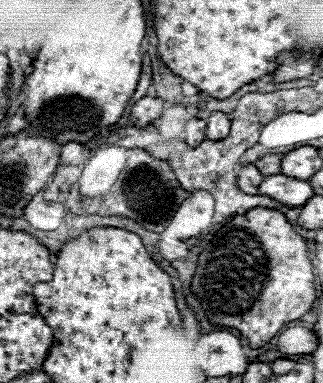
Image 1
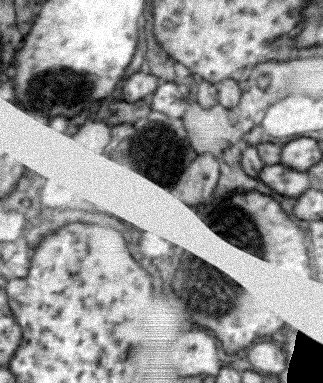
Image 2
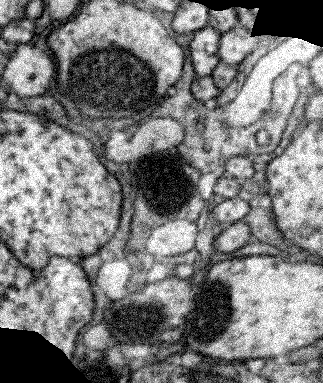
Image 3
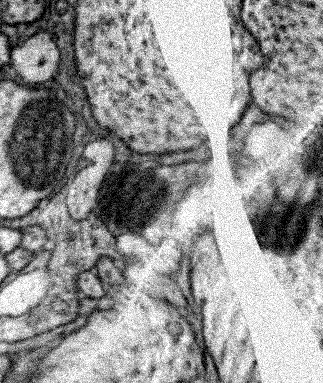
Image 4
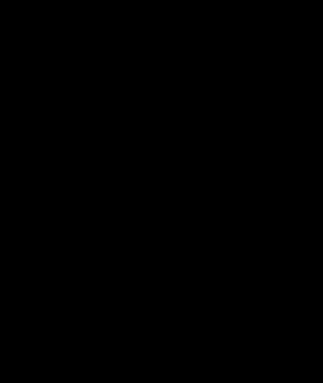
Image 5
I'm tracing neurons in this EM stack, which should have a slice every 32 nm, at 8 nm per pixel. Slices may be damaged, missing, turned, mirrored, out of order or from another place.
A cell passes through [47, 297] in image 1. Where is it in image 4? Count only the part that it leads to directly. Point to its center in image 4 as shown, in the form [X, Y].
[126, 50]

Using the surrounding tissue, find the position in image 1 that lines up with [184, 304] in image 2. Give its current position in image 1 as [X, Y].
[205, 306]

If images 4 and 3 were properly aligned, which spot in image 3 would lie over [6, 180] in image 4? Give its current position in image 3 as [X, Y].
[148, 49]

